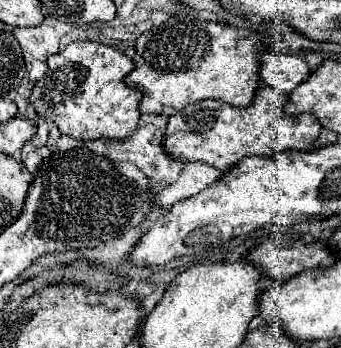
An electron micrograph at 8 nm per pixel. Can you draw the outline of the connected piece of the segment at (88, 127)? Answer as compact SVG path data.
M75 41L69 43L65 51L51 55L47 59L47 73L33 85L29 103L35 107L37 115L51 119L63 135L73 137L75 141L95 141L95 139L125 139L135 131L139 121L139 101L141 93L123 83L123 77L133 71L135 63L125 57L119 49L97 43L97 41Z

